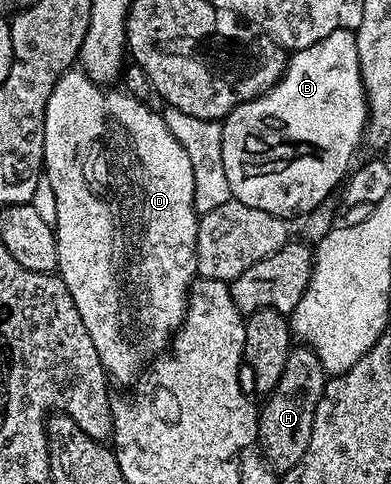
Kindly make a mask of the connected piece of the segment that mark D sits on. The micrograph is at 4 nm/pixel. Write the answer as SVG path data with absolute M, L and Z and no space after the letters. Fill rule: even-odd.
M71 67L52 89L48 97L48 107L44 117L44 181L52 187L52 195L56 195L56 236L58 238L57 276L68 287L72 295L72 303L76 303L76 311L84 319L84 327L88 327L88 335L92 335L92 347L96 347L96 355L100 355L100 363L107 374L120 384L137 382L150 362L167 352L172 338L177 333L186 317L186 298L190 296L190 284L196 280L198 260L196 259L196 235L198 234L198 218L200 214L194 209L194 180L192 179L192 162L188 159L188 151L180 147L176 135L168 127L161 112L156 108L149 109L142 101L137 101L130 93L121 93L118 87L97 85L81 68Z

